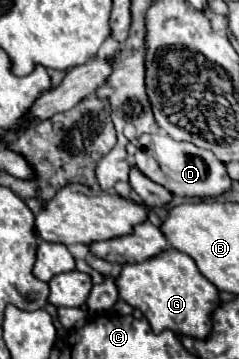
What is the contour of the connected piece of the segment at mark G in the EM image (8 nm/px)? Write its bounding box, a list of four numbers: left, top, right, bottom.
[115,248,221,338]

